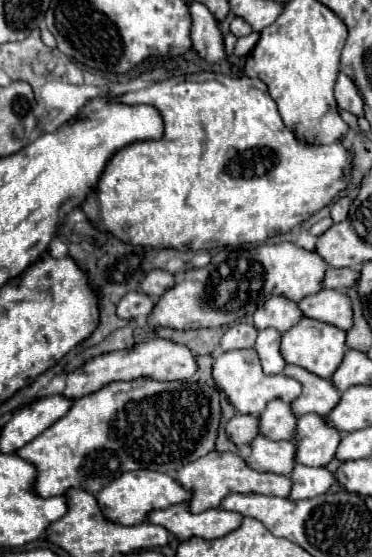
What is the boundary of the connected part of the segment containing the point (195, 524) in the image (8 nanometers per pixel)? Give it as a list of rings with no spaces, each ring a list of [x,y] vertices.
[[[181,503],[177,507],[167,507],[165,511],[151,511],[147,515],[149,523],[165,527],[177,541],[187,541],[191,537],[201,537],[205,541],[211,541],[223,537],[229,531],[237,529],[241,525],[241,519],[243,519],[241,515],[221,509],[209,509],[193,515],[187,509],[187,503]]]

